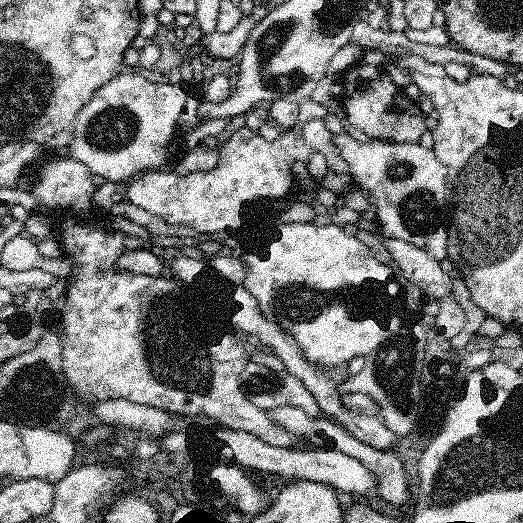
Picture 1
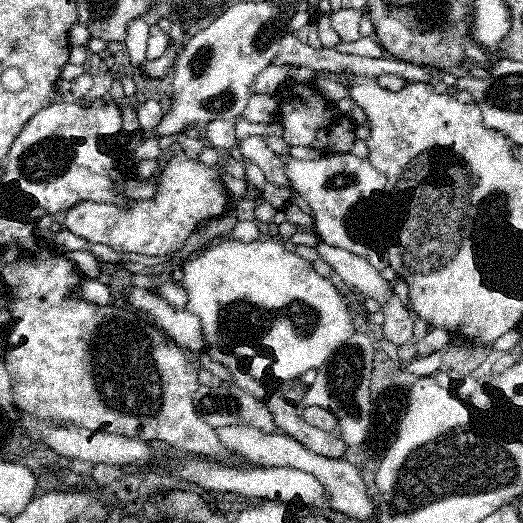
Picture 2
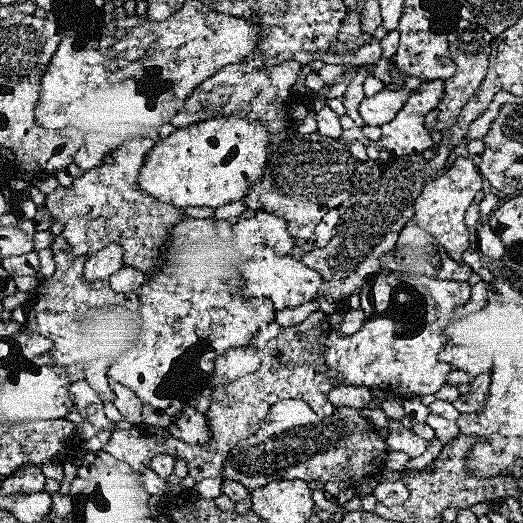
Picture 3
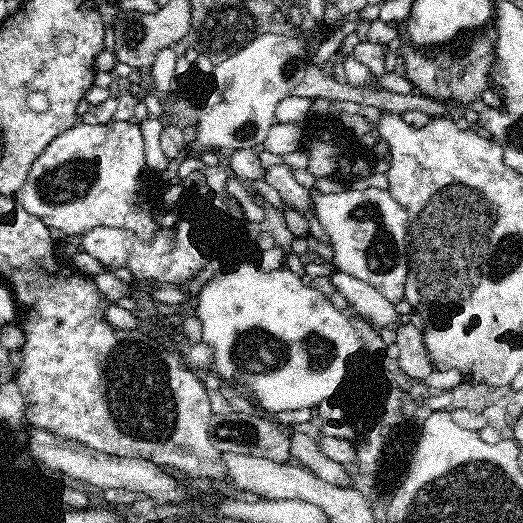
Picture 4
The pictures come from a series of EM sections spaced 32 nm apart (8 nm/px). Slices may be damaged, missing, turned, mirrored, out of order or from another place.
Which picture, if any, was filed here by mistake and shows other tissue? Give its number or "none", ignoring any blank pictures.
3

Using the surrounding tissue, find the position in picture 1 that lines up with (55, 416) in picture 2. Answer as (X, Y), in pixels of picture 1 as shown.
(103, 385)

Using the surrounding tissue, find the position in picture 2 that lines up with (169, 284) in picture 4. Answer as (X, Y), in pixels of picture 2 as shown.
(151, 258)

